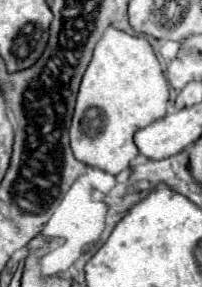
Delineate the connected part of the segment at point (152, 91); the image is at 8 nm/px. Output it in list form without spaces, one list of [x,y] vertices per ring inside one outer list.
[[[109,26],[93,50],[93,58],[83,74],[81,88],[77,94],[77,106],[69,130],[71,150],[75,158],[115,176],[121,170],[127,170],[129,162],[139,154],[137,146],[133,144],[133,134],[139,128],[145,128],[151,122],[165,116],[167,100],[169,100],[169,86],[151,44],[143,36],[131,36],[115,26]]]

